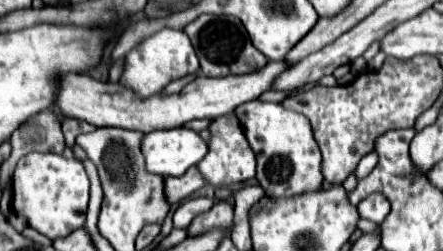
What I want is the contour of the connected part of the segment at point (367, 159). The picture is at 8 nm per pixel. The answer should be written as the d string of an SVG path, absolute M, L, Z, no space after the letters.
M371 151L371 153L367 153L361 161L359 161L359 165L357 165L357 169L355 169L355 173L357 173L357 177L361 179L363 175L367 175L375 165L377 165L377 161L379 161L379 157L377 157L377 151Z

